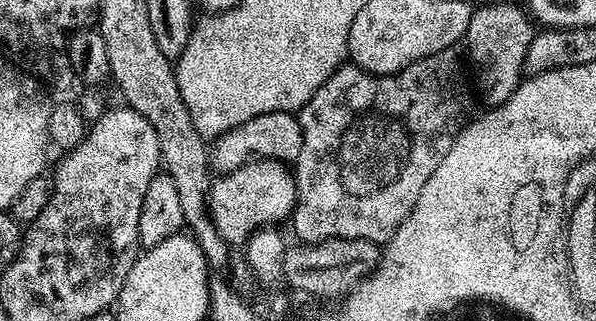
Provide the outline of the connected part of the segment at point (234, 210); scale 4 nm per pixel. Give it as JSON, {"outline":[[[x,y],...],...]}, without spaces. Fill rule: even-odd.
{"outline":[[[252,159],[237,170],[219,175],[211,182],[207,209],[217,231],[231,247],[246,246],[252,233],[278,226],[295,211],[294,172],[284,162],[268,159]]]}

